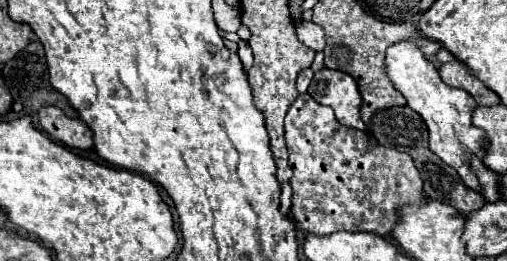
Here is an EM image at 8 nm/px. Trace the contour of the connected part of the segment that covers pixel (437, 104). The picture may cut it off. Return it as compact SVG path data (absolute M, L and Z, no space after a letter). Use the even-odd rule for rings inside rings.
M401 41L387 49L387 75L393 85L403 93L407 105L421 115L429 131L429 149L439 155L447 165L451 165L465 187L481 193L481 183L477 181L475 173L471 171L471 157L479 157L483 161L487 153L487 133L471 123L473 109L477 107L475 99L465 89L449 87L441 81L437 69L423 57L421 49L413 41Z

